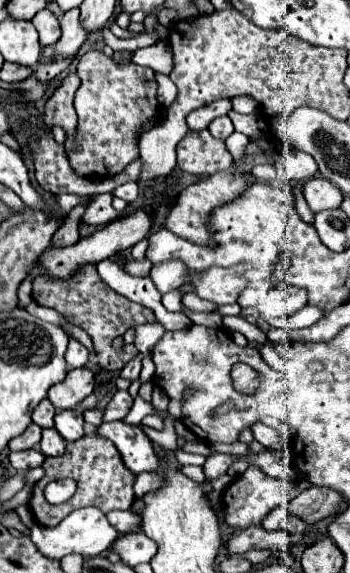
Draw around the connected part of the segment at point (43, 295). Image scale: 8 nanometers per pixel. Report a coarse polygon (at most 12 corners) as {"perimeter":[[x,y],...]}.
{"perimeter":[[96,265],[70,279],[34,279],[32,299],[84,329],[106,371],[138,351],[112,347],[154,323],[146,307],[112,291]]}

